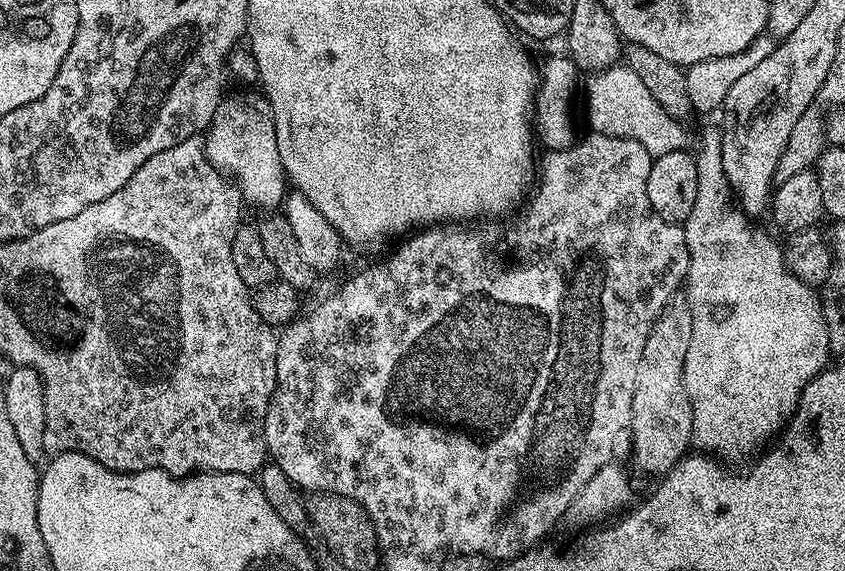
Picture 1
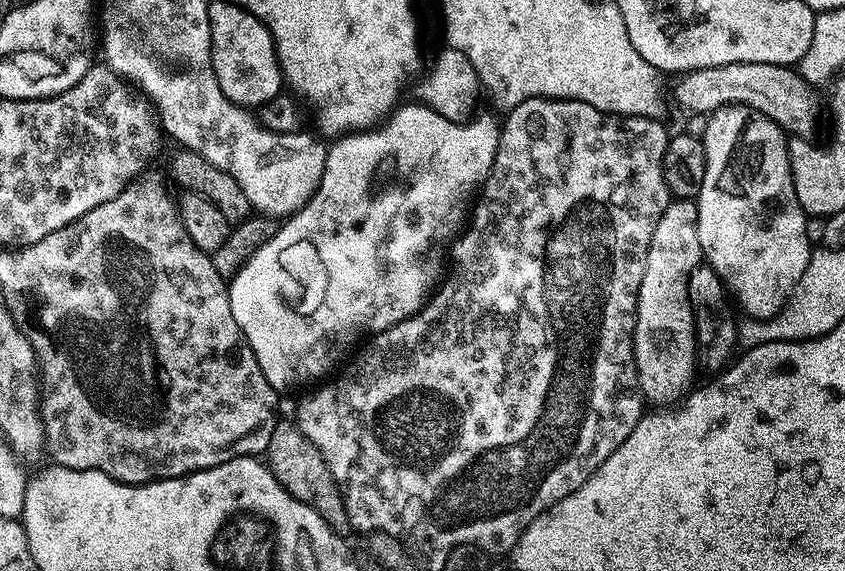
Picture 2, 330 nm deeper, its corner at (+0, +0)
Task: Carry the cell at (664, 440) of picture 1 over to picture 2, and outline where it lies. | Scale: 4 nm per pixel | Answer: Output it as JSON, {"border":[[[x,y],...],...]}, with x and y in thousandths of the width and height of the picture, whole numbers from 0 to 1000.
{"border":[[[796,349],[788,361],[783,382],[779,382],[779,396],[774,396],[774,417],[769,417],[769,438],[764,438],[764,473],[760,480],[760,501],[755,508],[753,531],[750,627],[757,685],[762,688],[763,702],[772,711],[799,709],[820,678],[819,657],[826,651],[824,573],[814,520],[814,489],[822,469],[830,468],[833,445],[826,424],[825,396],[826,361],[822,349]]]}

